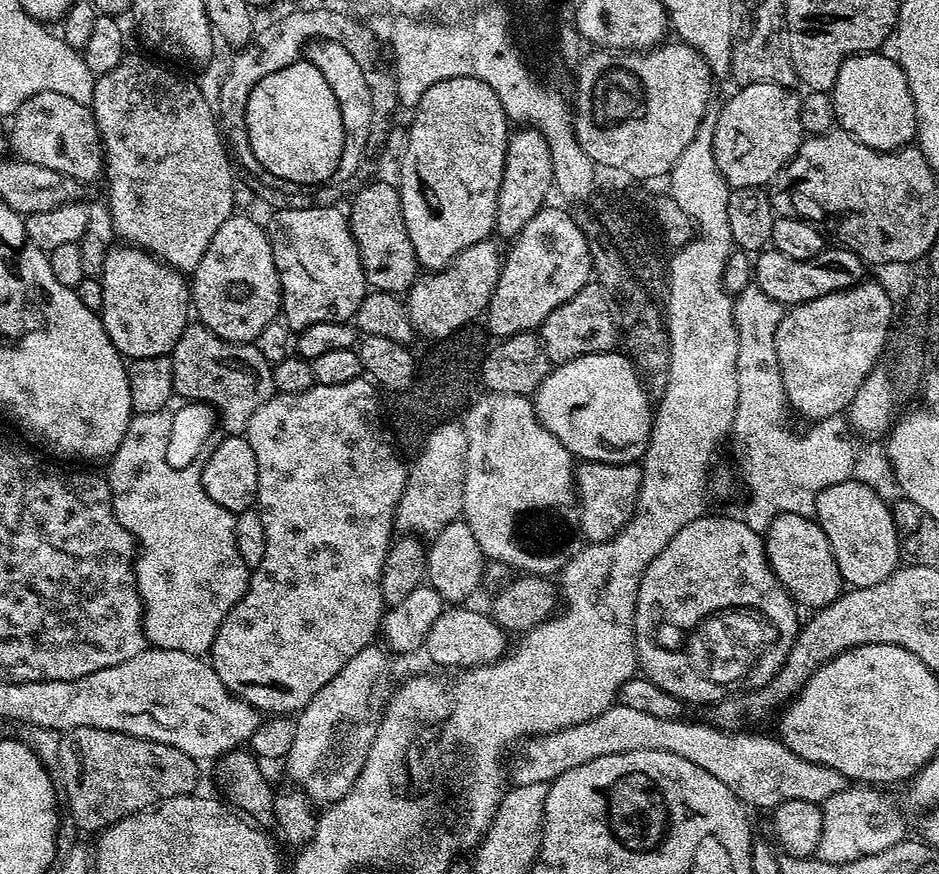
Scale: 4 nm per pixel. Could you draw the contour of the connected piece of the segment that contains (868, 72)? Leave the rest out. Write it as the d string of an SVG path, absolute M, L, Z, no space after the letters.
M864 52L842 62L830 95L836 111L836 124L843 131L874 150L895 152L916 140L916 111L906 74L891 55L884 55Z

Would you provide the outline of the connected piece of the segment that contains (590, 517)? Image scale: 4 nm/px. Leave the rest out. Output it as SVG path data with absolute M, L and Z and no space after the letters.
M584 462L575 469L574 483L578 489L580 530L585 541L602 544L611 536L617 536L636 510L636 499L640 493L641 465L594 464Z

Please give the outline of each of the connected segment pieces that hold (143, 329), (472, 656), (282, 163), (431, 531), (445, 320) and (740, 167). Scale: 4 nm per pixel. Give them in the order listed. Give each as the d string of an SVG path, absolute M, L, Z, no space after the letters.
M109 247L104 274L99 277L106 334L129 361L168 356L190 322L189 281L142 248L119 247Z
M448 606L444 613L430 626L430 634L425 638L422 648L436 664L451 670L478 668L481 664L492 664L501 660L509 651L509 633L497 626L487 611L475 612L468 606Z
M297 62L262 78L249 96L245 120L255 157L266 171L281 181L306 184L302 186L320 186L335 177L344 149L344 113L341 112L330 86L326 86L322 70L318 70L313 64Z
M463 423L440 424L423 437L420 446L416 461L408 468L406 486L396 507L394 524L401 533L431 538L437 536L446 526L450 526L450 522L461 519L464 510L468 443Z
M489 238L462 250L452 259L447 268L424 274L406 293L408 316L412 319L412 327L424 336L440 336L451 338L462 328L473 323L476 315L487 309L490 298L498 286L502 267L502 252L496 249L497 241Z
M755 84L745 88L737 87L736 93L715 113L716 129L714 130L714 158L718 170L724 176L729 189L756 187L763 189L771 184L785 166L792 161L800 149L806 133L800 121L801 97L791 88L777 84Z

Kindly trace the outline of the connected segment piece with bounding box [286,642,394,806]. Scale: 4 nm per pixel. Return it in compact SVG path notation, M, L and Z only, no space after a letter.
M379 643L369 644L354 654L299 713L294 746L290 746L286 765L289 778L301 784L299 787L309 801L327 806L342 799L354 786L370 754L370 746L374 746L384 707L394 688L392 664L387 655Z

